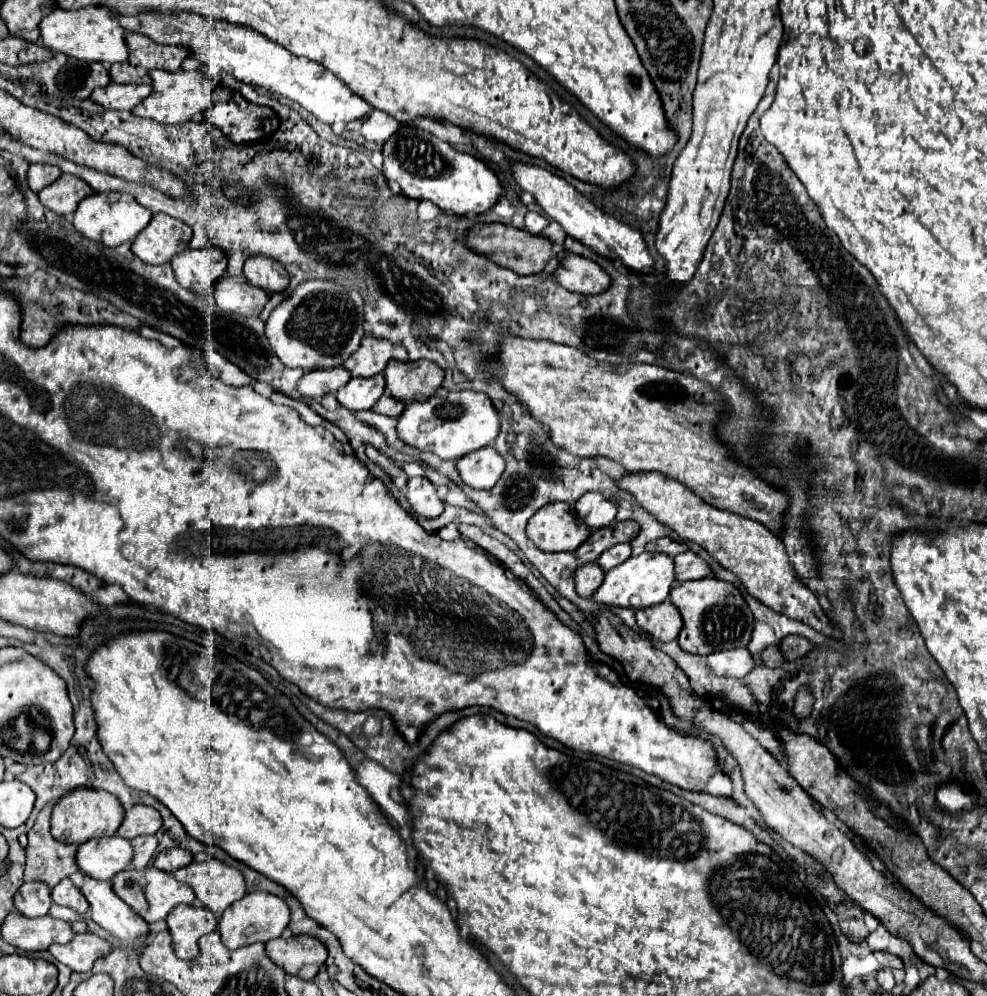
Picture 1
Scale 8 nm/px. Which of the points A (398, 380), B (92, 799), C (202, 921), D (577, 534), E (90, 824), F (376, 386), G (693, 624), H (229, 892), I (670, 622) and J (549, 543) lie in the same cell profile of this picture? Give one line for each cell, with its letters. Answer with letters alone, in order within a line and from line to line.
A
B E
C
D J
F
G
H
I

